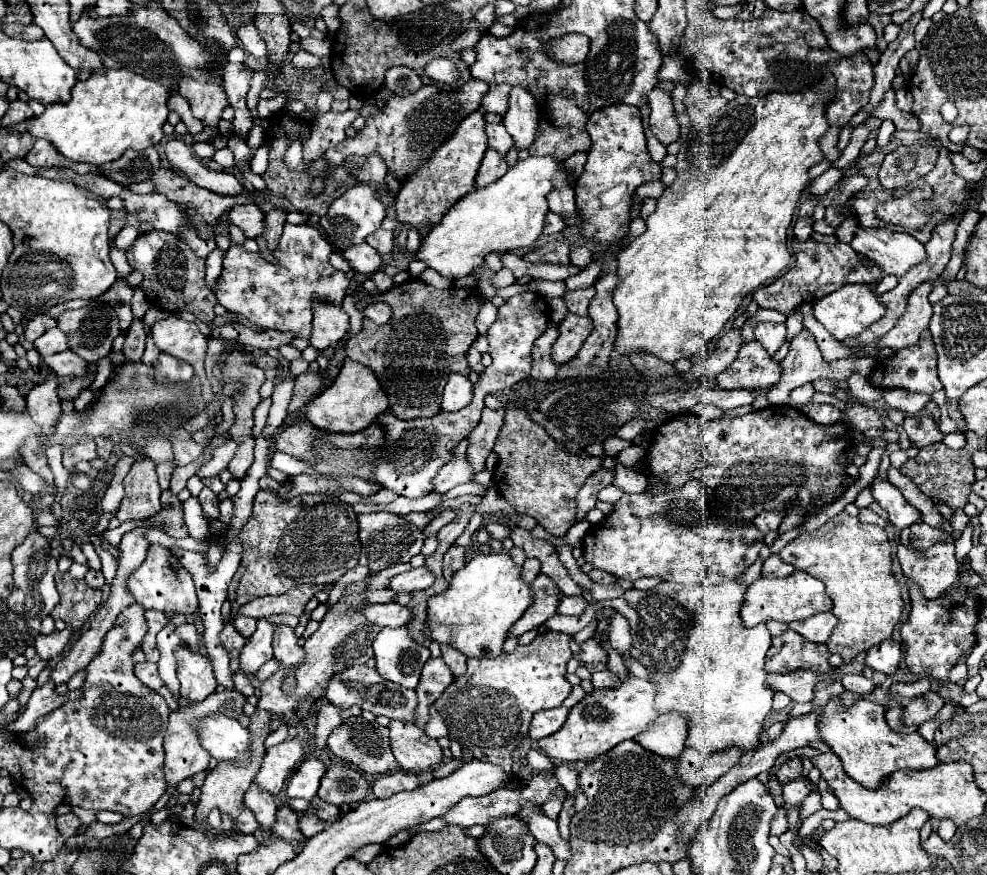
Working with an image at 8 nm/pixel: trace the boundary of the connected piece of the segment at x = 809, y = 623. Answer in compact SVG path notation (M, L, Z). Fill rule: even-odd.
M821 612L821 614L807 618L807 620L791 622L789 628L795 630L797 634L801 634L803 638L811 640L811 642L827 642L835 624L837 624L837 618L831 612Z

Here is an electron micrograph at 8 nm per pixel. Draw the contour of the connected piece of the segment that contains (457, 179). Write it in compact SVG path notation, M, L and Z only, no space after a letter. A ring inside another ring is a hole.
M475 110L469 114L457 132L447 140L433 156L425 162L421 170L417 170L415 176L403 182L399 194L395 196L395 210L397 220L401 224L415 226L419 230L427 230L429 222L437 224L443 214L453 206L459 198L469 194L475 186L475 176L481 166L481 160L487 150L487 136L485 136L485 116L481 110Z

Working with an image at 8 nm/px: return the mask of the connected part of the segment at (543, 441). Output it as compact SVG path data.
M507 408L505 424L493 446L499 462L493 470L493 486L499 494L519 512L529 514L549 534L563 536L575 520L575 496L585 484L585 478L601 466L601 458L595 456L571 456L535 422L529 420L521 408Z

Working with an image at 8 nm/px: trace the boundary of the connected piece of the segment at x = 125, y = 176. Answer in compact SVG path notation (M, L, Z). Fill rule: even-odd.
M145 148L141 152L127 150L121 158L101 166L103 174L123 186L133 182L149 180L159 170L159 152L157 148Z

